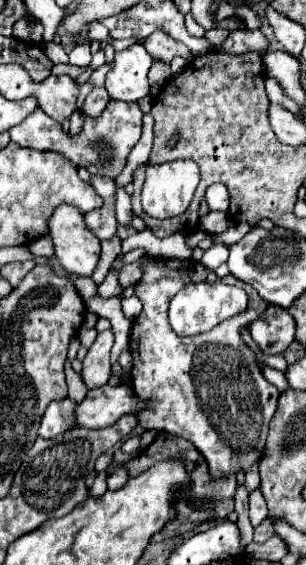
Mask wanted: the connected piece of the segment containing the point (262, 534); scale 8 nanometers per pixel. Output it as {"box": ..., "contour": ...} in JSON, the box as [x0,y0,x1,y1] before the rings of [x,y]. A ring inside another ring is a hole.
{"box":[255,518,275,542],"contour":[[[265,518],[257,528],[255,528],[255,542],[267,542],[271,536],[275,536],[275,528],[273,528],[273,520]]]}

